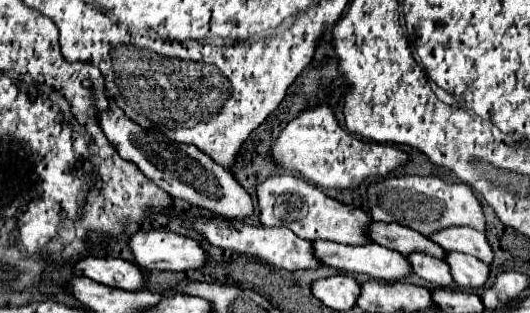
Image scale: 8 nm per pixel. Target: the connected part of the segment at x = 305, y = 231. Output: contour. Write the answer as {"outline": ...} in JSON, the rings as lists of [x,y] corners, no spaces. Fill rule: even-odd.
{"outline":[[[278,174],[266,178],[256,186],[258,196],[258,222],[262,226],[286,226],[298,238],[306,240],[330,240],[340,244],[368,244],[366,224],[372,222],[368,212],[340,204],[338,200],[326,196],[320,188],[308,184],[292,174]]]}

